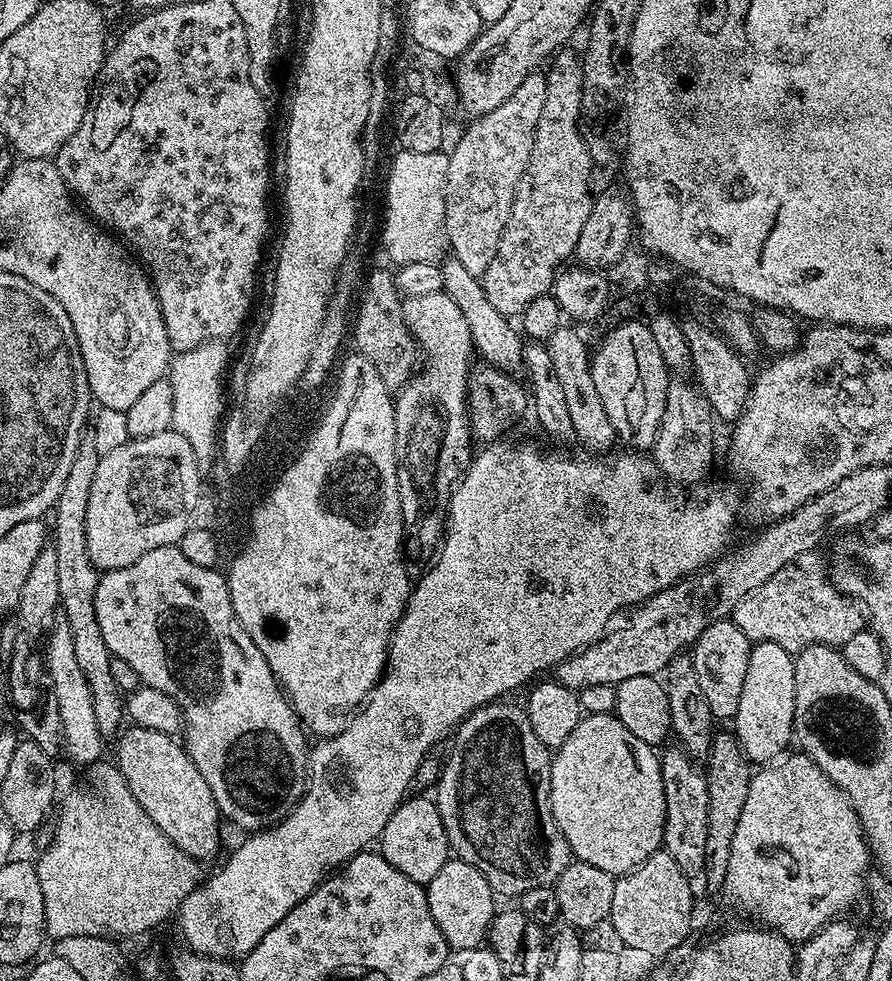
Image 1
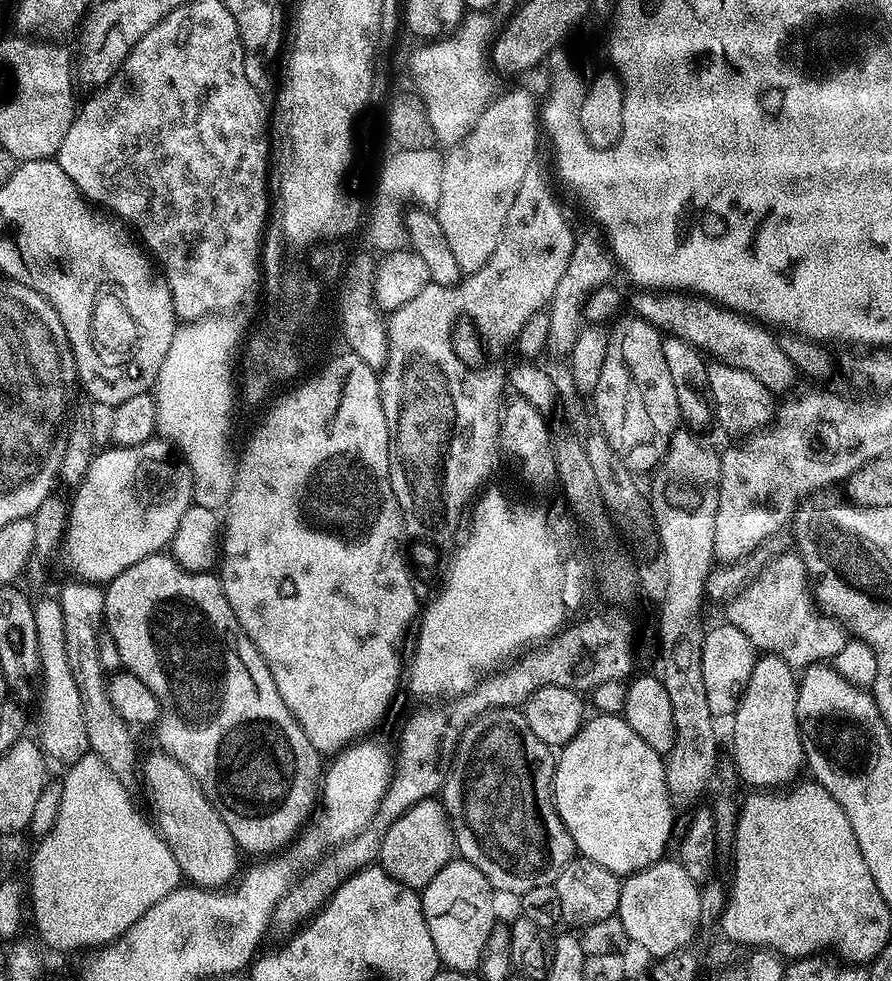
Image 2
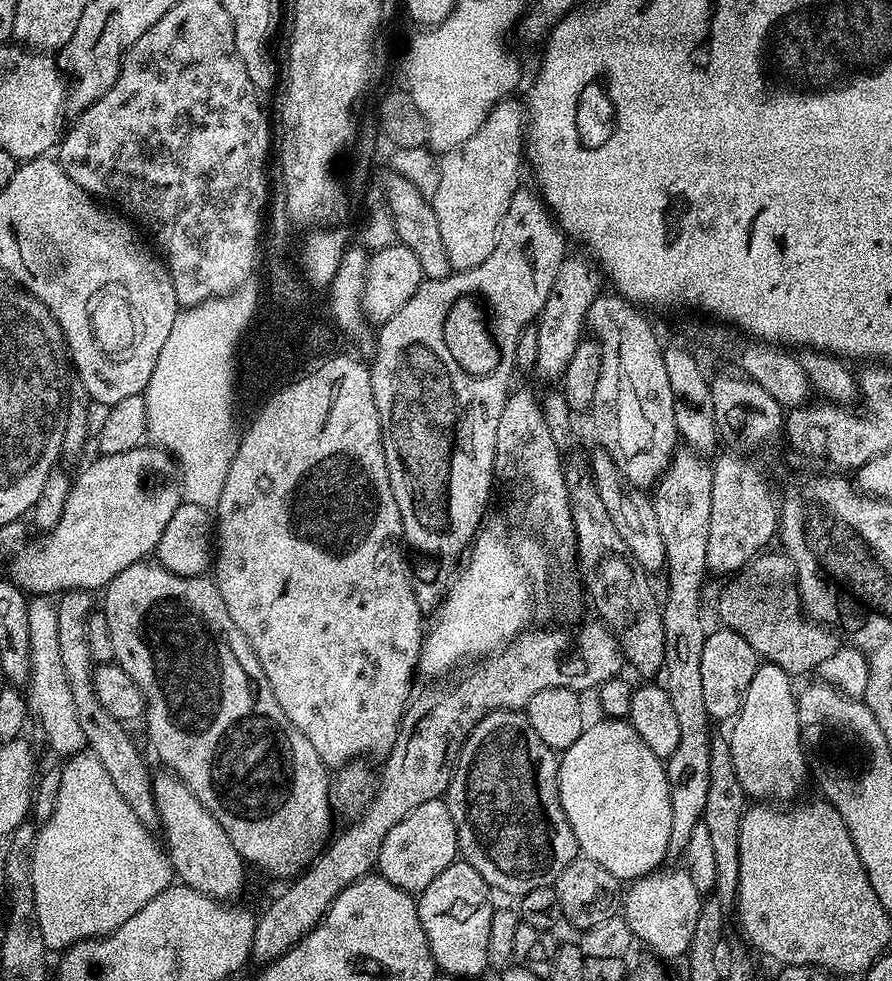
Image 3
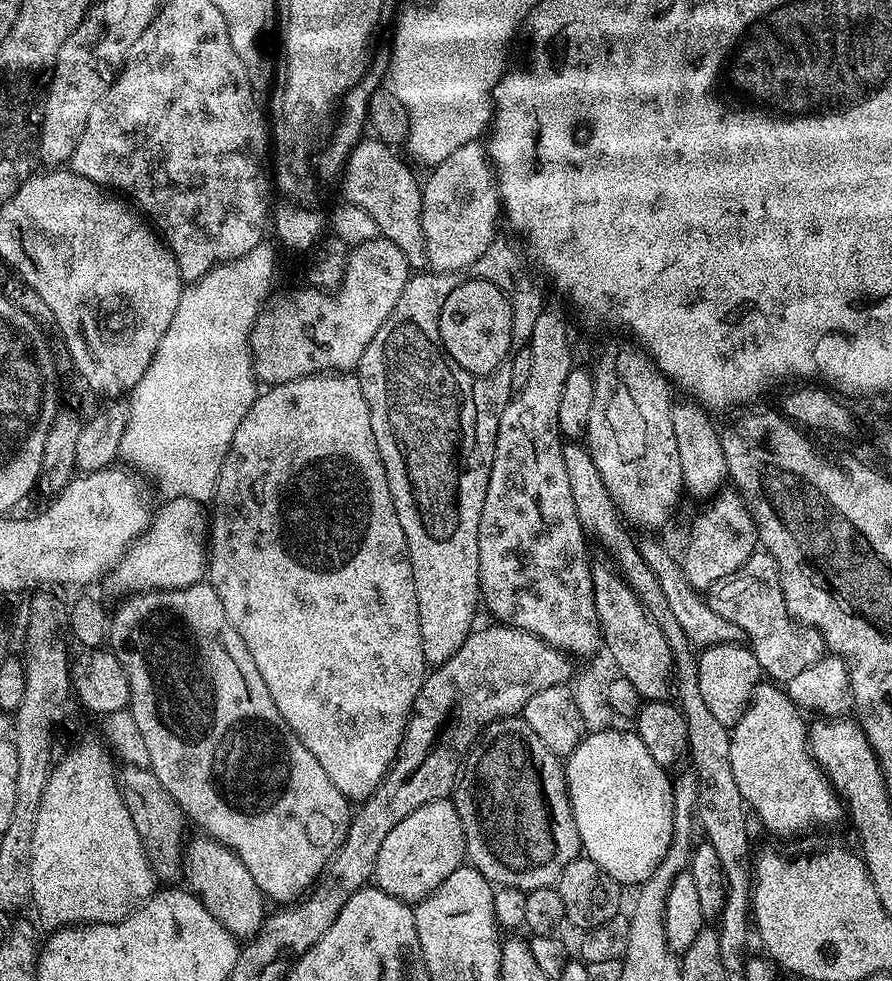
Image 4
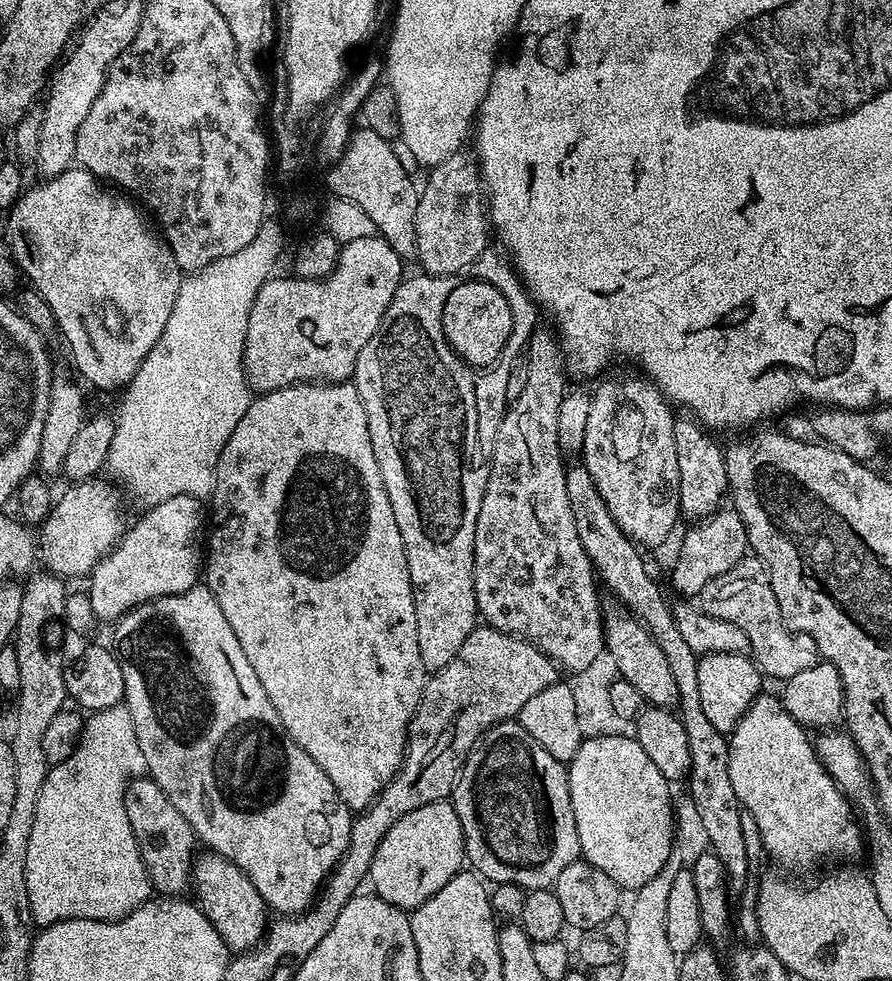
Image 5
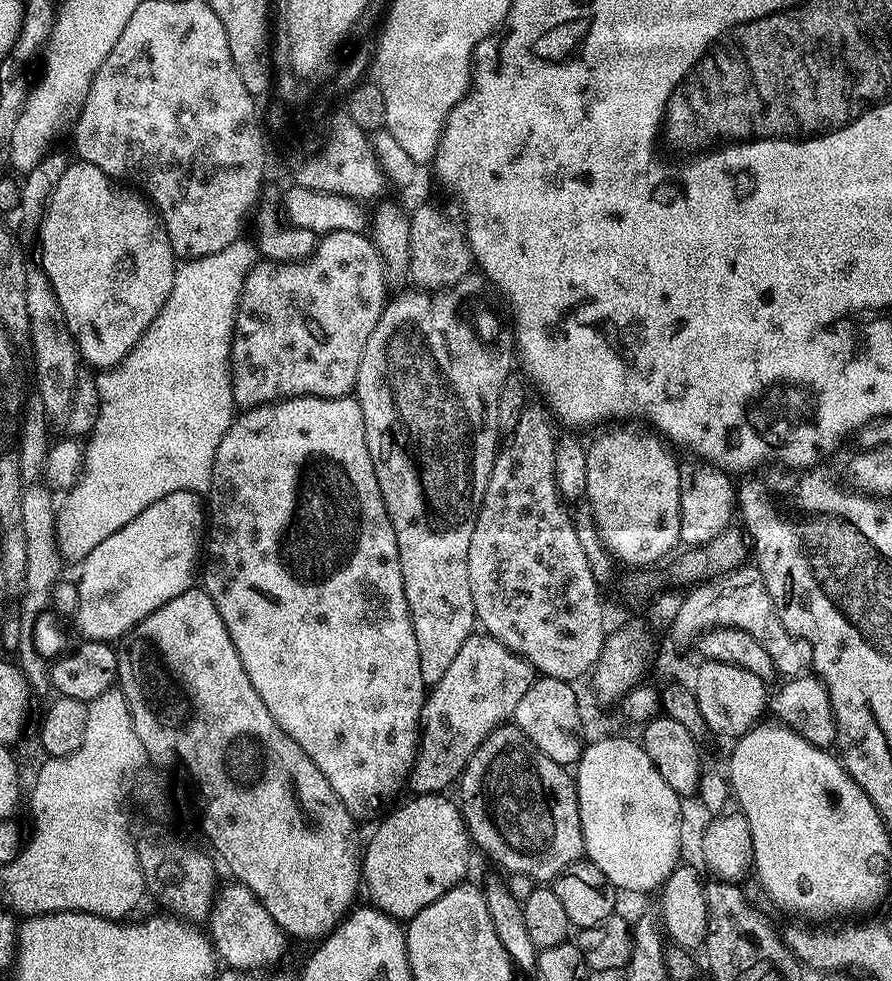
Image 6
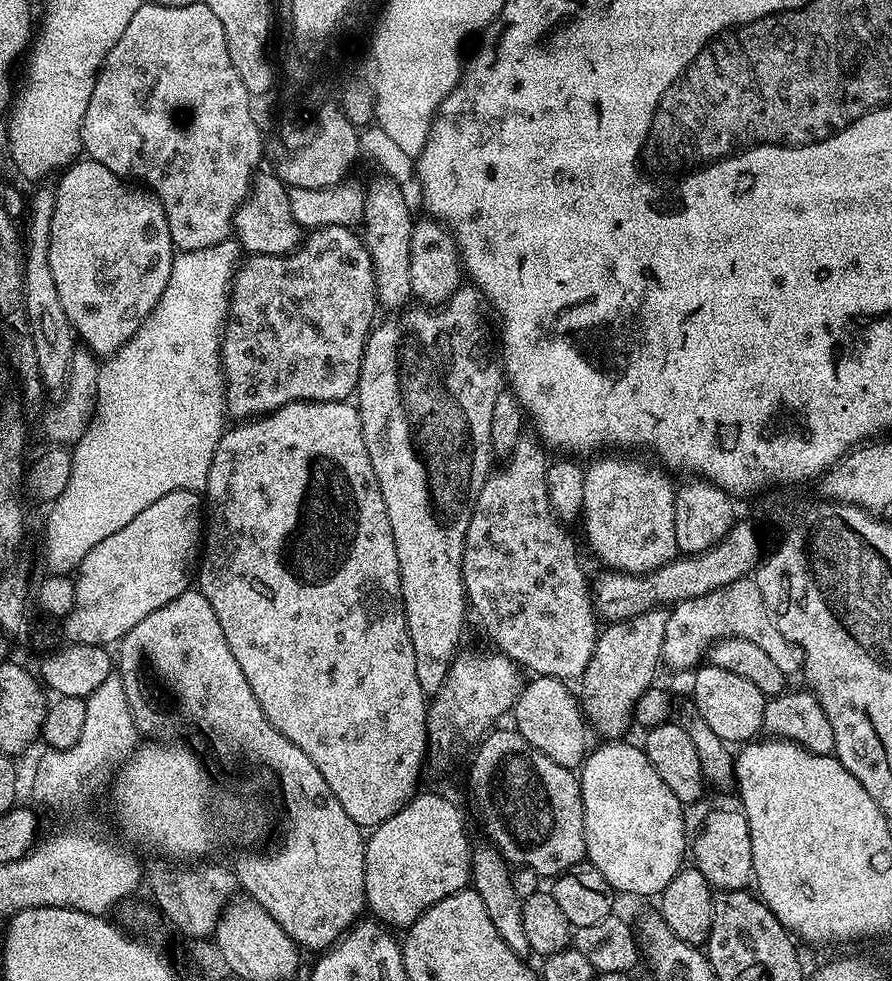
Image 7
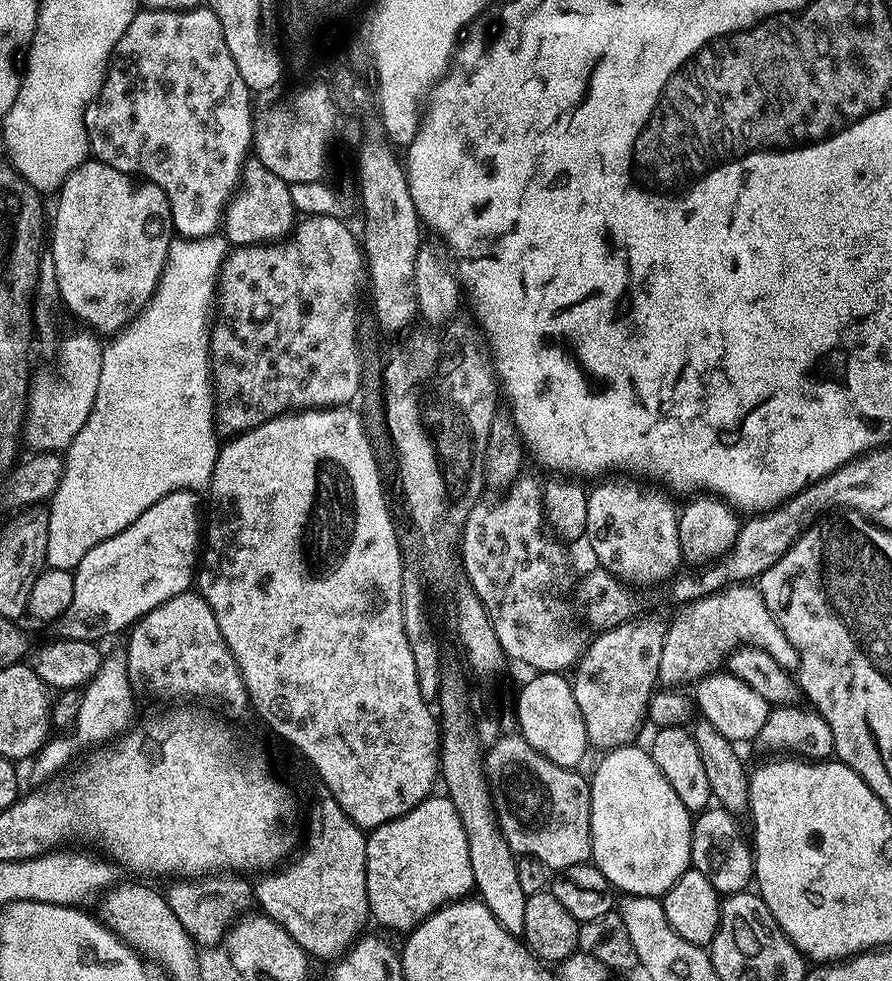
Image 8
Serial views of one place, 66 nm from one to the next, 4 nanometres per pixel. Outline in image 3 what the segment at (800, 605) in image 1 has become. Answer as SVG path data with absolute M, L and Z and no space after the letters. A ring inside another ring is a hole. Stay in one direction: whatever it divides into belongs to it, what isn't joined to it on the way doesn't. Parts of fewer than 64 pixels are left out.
M768 550L757 556L747 571L736 578L741 578L741 580L734 581L721 594L719 623L732 632L742 634L742 638L746 638L746 642L750 642L750 646L754 646L761 661L777 664L782 670L788 672L789 676L799 678L803 672L815 673L820 664L826 662L826 658L830 658L830 654L836 652L837 633L831 627L821 626L806 618L800 606L800 591L796 589L796 568L787 555L781 554L779 551L777 551L778 553L772 551Z

